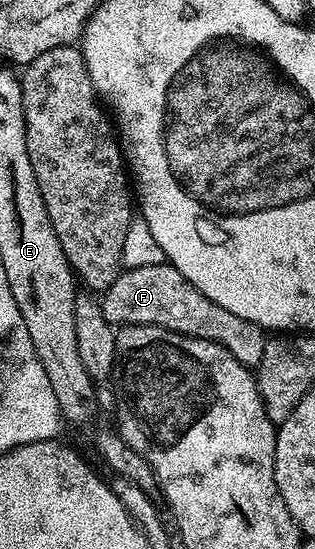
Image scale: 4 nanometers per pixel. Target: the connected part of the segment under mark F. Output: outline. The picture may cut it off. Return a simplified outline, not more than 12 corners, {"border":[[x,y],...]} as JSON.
{"border":[[166,261],[122,269],[110,324],[162,326],[256,368],[266,331],[207,300]]}

